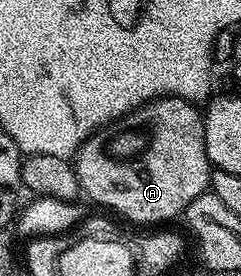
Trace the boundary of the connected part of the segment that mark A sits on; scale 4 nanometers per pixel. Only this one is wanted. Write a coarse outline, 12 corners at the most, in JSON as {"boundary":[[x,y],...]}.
{"boundary":[[157,97],[95,129],[78,188],[130,221],[210,188],[203,114]]}

